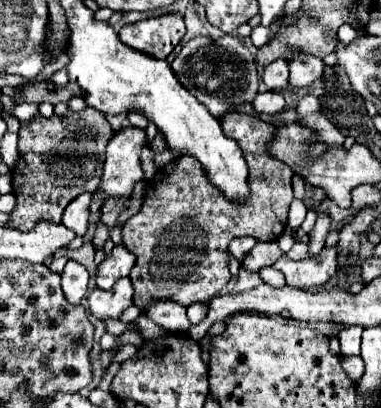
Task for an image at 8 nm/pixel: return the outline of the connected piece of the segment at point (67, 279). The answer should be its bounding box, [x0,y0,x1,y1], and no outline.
[61,261,87,305]

